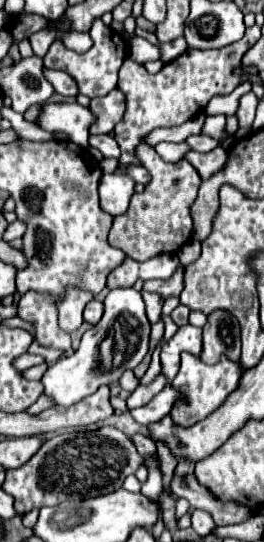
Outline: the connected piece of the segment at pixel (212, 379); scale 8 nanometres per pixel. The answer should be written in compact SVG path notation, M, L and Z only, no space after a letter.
M182 353L182 365L174 379L174 387L180 389L180 393L184 393L186 399L182 399L174 405L172 419L176 423L182 423L182 427L190 427L190 423L198 423L198 421L206 419L206 415L210 415L214 409L218 409L224 403L226 395L230 395L230 391L234 391L234 387L238 387L240 377L242 377L242 367L238 363L230 363L228 359L222 359L222 363L218 363L218 367L206 367L198 357L194 357L190 353Z

